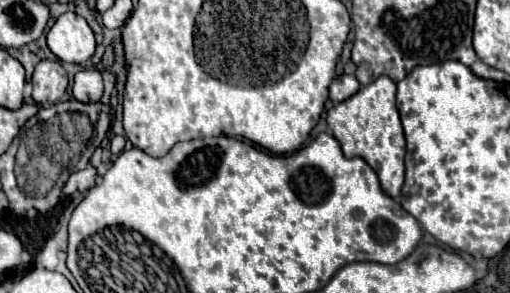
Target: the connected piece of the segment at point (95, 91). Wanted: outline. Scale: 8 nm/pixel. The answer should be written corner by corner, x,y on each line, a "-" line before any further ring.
81,69
75,75
73,97
81,103
97,103
103,97
103,79
97,69

